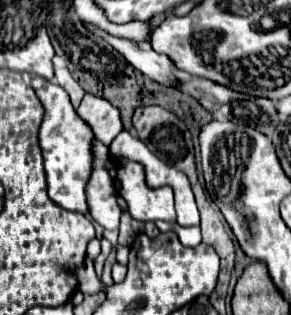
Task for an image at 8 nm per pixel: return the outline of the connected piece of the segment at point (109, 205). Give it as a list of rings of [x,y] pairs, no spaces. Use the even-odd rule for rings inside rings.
[[[94,139],[94,175],[90,175],[90,183],[86,187],[88,209],[94,221],[112,231],[119,228],[122,209],[116,201],[118,193],[114,181],[104,167],[106,159],[110,159],[108,147]]]

